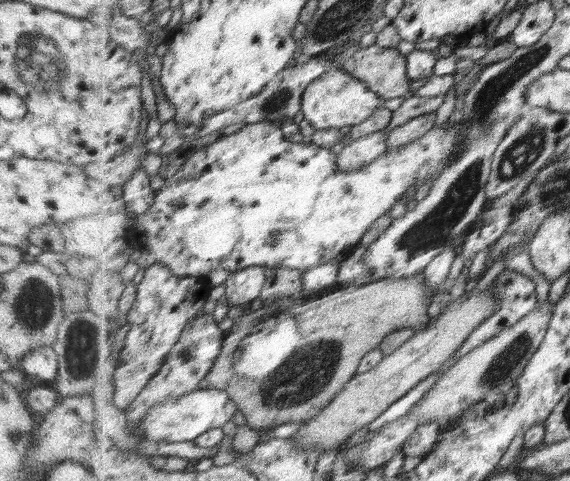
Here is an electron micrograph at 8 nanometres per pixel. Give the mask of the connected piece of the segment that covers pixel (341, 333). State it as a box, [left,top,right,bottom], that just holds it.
[200,272,448,429]

